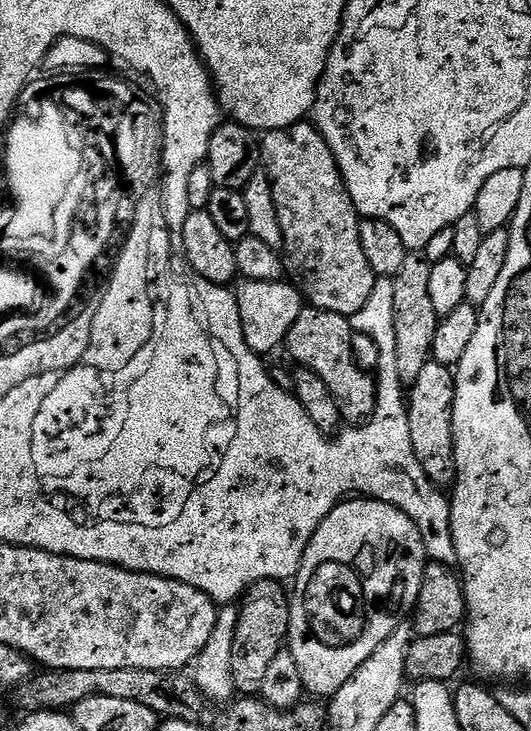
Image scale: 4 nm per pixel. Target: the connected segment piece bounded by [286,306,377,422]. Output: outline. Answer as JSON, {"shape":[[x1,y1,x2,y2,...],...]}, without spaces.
{"shape":[[306,306,298,314,298,322,290,326,286,349,297,361,299,367,314,370,322,382,334,394,334,402,338,402,341,417,348,422,364,422,376,409,376,385,373,373,364,372,354,362,352,353,352,333,354,324,342,314,327,312,321,308]]}

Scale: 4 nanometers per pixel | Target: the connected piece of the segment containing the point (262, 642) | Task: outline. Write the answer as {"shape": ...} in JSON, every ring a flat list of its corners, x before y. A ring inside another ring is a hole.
{"shape":[[263,580,248,589,239,605,238,630,234,634,234,686,241,697,252,698,260,693,274,658,285,651,292,606,284,588,279,580]]}

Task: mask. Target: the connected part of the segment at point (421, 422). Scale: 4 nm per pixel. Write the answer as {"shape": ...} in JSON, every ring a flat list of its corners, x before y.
{"shape":[[429,360,418,374,418,382,410,386,406,396,410,418,410,442,414,442,414,454,426,470,426,478,437,486,451,486,456,482,456,459,454,458,454,422,452,411,456,401,456,378,453,369,436,360]]}

